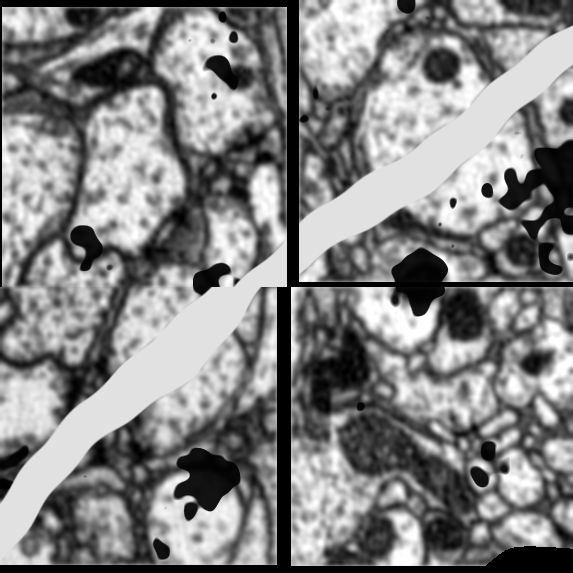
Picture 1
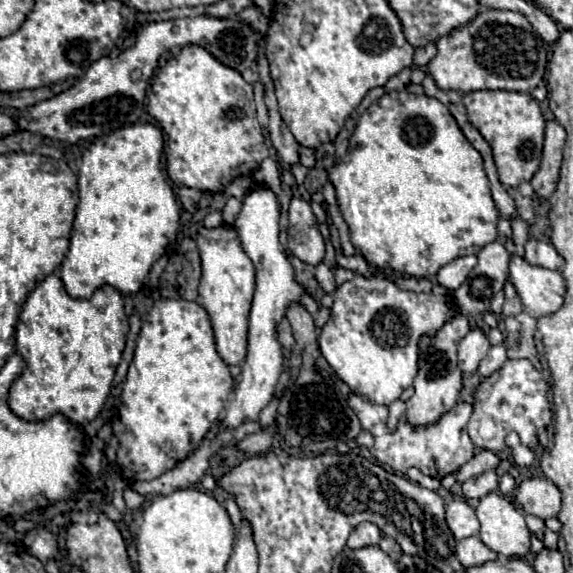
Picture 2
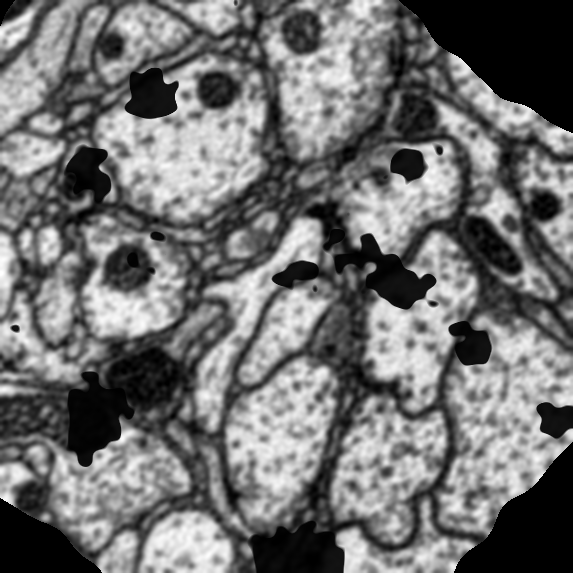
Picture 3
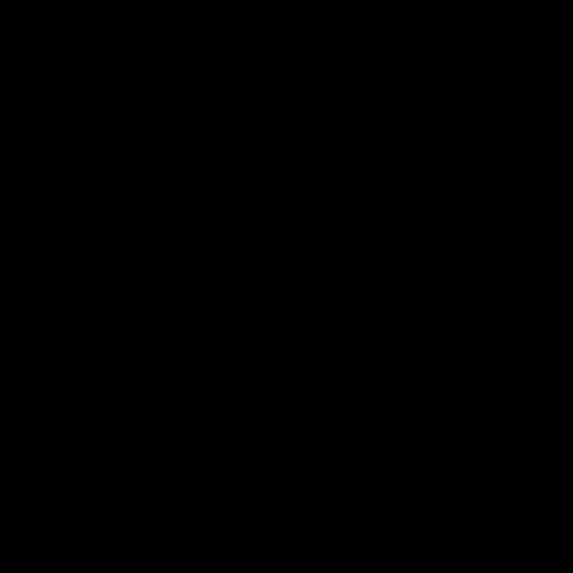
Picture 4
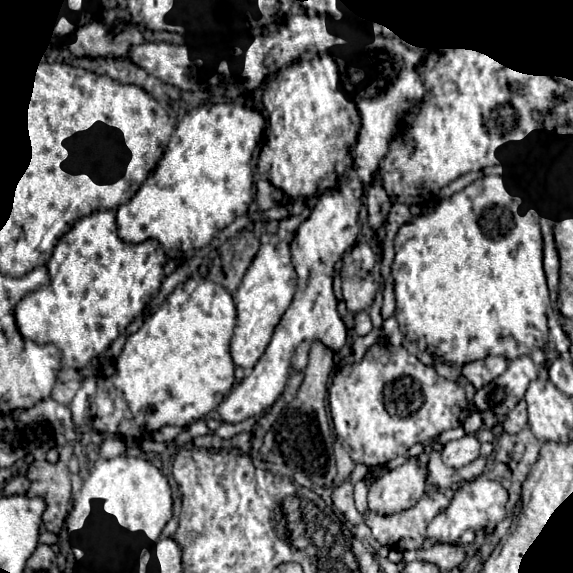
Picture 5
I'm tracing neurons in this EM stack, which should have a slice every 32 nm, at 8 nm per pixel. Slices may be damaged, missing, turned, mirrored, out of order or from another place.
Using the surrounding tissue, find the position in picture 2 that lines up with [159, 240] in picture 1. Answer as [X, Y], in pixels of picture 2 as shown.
[154, 274]

